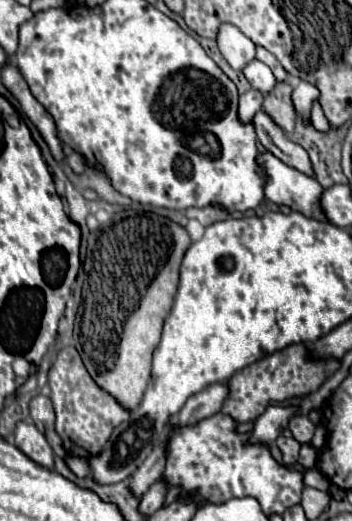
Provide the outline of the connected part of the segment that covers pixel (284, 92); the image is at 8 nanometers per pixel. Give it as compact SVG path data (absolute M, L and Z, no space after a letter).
M287 81L285 83L277 83L275 89L273 89L273 95L267 95L263 99L263 111L285 133L293 133L297 115L293 111L293 103L291 103L291 85Z

